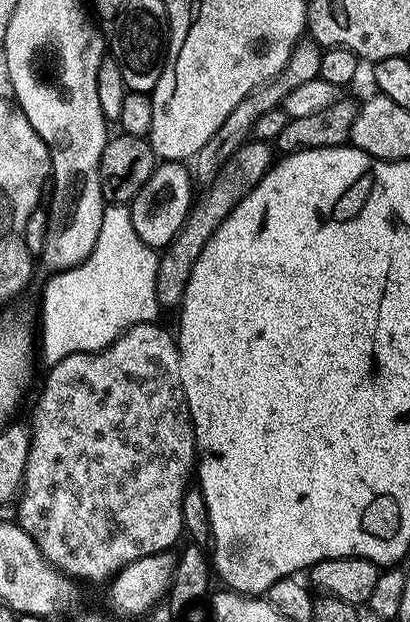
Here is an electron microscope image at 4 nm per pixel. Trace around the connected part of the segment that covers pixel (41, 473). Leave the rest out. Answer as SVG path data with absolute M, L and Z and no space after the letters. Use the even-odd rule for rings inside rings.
M143 322L132 326L119 334L105 350L94 350L91 354L71 354L47 367L48 375L44 378L44 387L40 390L40 399L32 410L32 443L26 456L24 485L18 498L20 506L19 526L29 534L42 556L61 573L73 580L81 578L84 582L107 583L124 566L140 557L154 553L171 551L174 544L184 534L182 520L182 502L184 493L189 490L194 471L198 466L196 433L192 427L192 417L186 404L186 392L182 388L182 368L180 367L180 347L177 339L168 330L163 330L156 322Z

